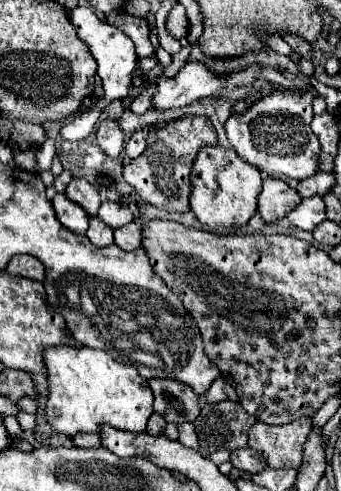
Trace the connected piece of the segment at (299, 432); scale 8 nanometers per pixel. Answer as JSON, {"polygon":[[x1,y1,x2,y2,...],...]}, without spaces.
{"polygon":[[298,418,284,426,268,426,258,420,248,430,248,446,262,452,270,468,298,468,310,426,310,418]]}

